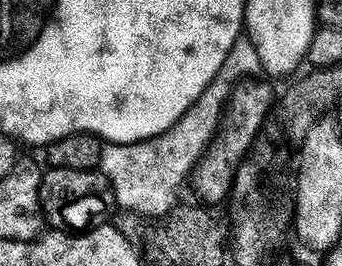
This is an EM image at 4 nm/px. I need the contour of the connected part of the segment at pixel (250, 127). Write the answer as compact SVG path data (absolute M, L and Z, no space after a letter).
M246 78L233 89L233 94L228 100L224 116L220 122L220 130L213 139L211 146L201 156L200 162L191 175L191 185L197 190L197 195L202 204L224 204L230 198L237 171L250 156L257 142L257 134L265 123L265 118L270 118L275 107L273 87L269 83L259 83L256 78Z

